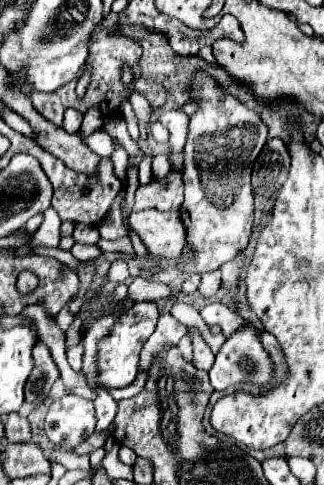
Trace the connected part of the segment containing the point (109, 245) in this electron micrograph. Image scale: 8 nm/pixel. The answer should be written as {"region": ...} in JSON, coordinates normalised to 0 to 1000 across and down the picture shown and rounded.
{"region":[[[312,491],[299,507],[315,520],[377,520],[395,526],[414,524],[401,491],[373,491],[367,495],[327,495]]]}

